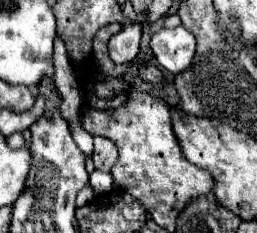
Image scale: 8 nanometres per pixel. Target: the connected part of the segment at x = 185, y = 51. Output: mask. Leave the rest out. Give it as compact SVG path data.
M182 26L162 28L150 40L150 48L158 64L170 74L180 74L184 68L190 66L194 56L194 44L194 36L188 34Z

